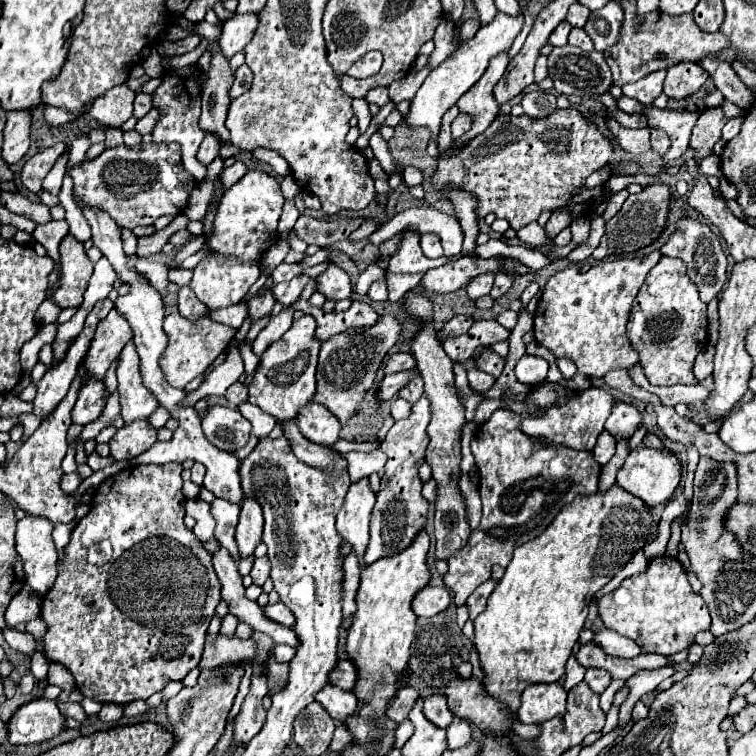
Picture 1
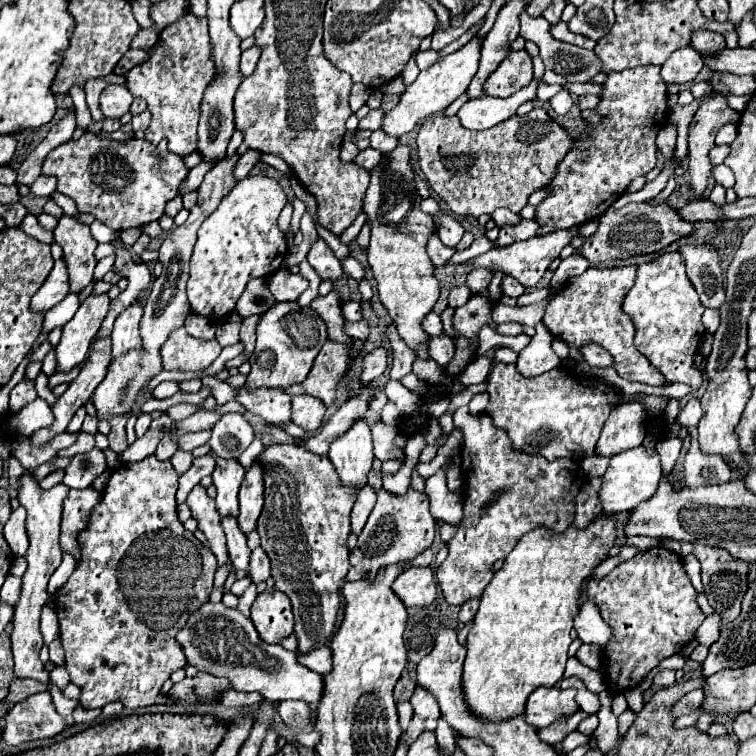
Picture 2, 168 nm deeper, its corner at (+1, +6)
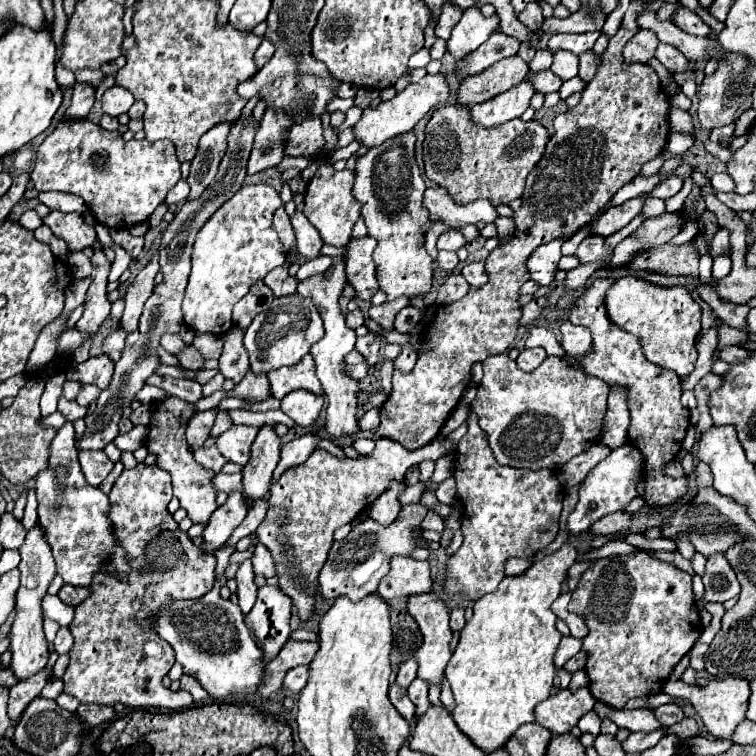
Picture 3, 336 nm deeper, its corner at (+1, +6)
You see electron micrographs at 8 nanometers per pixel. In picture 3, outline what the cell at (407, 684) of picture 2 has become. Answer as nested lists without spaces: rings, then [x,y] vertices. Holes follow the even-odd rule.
[[[414,658],[406,660],[406,662],[400,666],[400,670],[398,670],[396,684],[398,684],[398,686],[404,686],[404,688],[408,688],[408,684],[410,684],[410,682],[416,678],[416,670],[418,670],[416,660],[414,660]]]

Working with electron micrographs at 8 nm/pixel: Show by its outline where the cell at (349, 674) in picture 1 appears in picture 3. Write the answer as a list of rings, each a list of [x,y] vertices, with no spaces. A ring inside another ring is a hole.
[[[290,638],[280,650],[280,654],[272,662],[268,662],[268,676],[264,676],[264,684],[260,684],[258,694],[266,698],[272,692],[280,690],[286,672],[298,664],[310,664],[316,656],[316,650],[316,642],[296,642]]]

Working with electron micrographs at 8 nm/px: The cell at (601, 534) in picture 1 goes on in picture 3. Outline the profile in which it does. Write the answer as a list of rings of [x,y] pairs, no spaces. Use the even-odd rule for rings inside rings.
[[[564,544],[558,552],[534,562],[526,574],[522,576],[506,576],[496,592],[484,594],[474,604],[474,614],[470,622],[466,622],[464,630],[460,632],[458,646],[444,670],[448,678],[456,706],[452,710],[452,718],[462,734],[470,738],[476,748],[482,752],[494,752],[504,748],[504,744],[512,738],[512,734],[528,722],[536,722],[534,706],[546,700],[552,694],[552,680],[554,680],[554,652],[562,640],[562,634],[556,628],[556,614],[550,610],[550,604],[560,596],[562,584],[566,580],[566,570],[574,564],[578,552]]]

